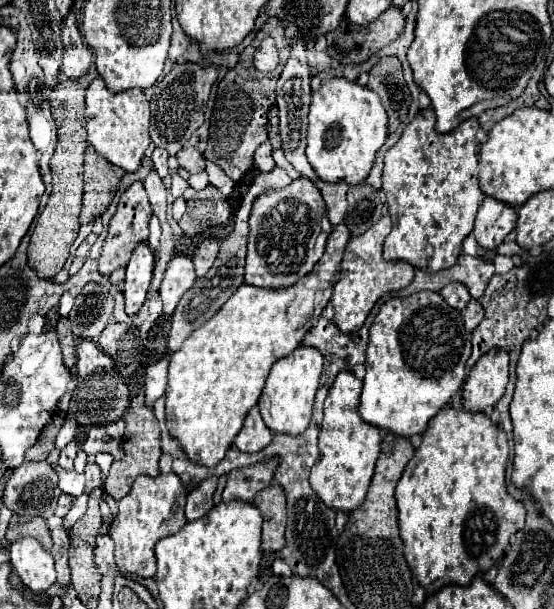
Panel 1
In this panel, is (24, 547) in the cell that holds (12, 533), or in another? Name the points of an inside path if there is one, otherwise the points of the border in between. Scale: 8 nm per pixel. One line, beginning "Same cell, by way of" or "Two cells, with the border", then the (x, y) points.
Two cells, with the border (10, 543), (15, 542), (15, 540), (18, 540), (19, 538), (33, 537), (41, 543), (41, 546), (45, 547), (45, 550), (50, 551)

